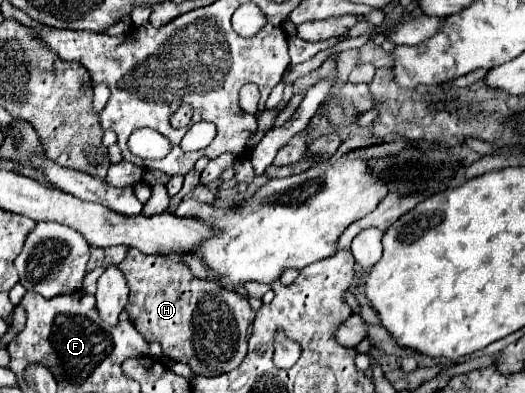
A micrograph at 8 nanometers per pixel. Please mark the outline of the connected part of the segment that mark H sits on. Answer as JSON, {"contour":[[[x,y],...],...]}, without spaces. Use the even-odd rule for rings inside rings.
{"contour":[[[130,249],[126,259],[118,267],[124,271],[130,289],[130,299],[126,303],[130,321],[134,321],[134,327],[142,333],[146,341],[158,341],[166,357],[190,365],[196,375],[204,377],[222,375],[242,363],[242,359],[246,357],[246,343],[254,321],[254,311],[244,297],[210,281],[202,281],[196,277],[192,279],[192,273],[182,257],[150,257],[138,253],[136,249]]]}

